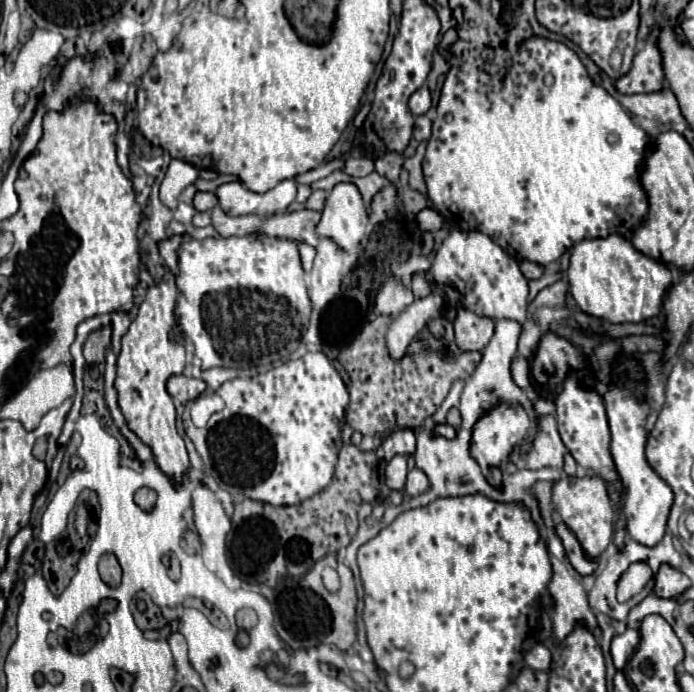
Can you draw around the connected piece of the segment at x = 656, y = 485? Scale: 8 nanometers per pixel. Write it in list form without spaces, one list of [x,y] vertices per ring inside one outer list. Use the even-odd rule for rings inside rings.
[[[609,386],[603,400],[607,408],[609,428],[611,428],[611,456],[615,462],[615,468],[621,478],[621,492],[623,492],[623,514],[627,520],[627,532],[631,538],[643,546],[655,546],[663,534],[667,516],[673,504],[673,492],[667,486],[667,482],[655,474],[655,470],[647,464],[645,458],[645,442],[647,442],[647,416],[649,416],[649,402],[639,400],[633,394],[635,388],[631,386]]]

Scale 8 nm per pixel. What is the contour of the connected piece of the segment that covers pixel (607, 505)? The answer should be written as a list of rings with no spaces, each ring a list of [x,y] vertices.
[[[585,476],[585,478],[561,478],[553,486],[553,504],[555,510],[561,514],[567,528],[577,536],[583,550],[591,558],[599,558],[599,554],[607,548],[607,544],[613,538],[613,504],[607,494],[607,486],[597,476]]]

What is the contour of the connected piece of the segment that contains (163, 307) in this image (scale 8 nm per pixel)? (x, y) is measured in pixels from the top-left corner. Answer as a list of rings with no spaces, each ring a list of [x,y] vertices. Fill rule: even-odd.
[[[169,236],[159,242],[159,252],[165,260],[165,274],[161,282],[147,288],[145,300],[141,302],[137,316],[131,320],[127,334],[121,340],[121,354],[117,358],[117,380],[115,390],[119,392],[119,406],[127,420],[127,426],[147,444],[151,446],[159,468],[173,476],[177,482],[189,470],[189,456],[185,450],[183,438],[175,428],[175,406],[171,396],[167,394],[165,382],[173,374],[181,374],[185,368],[185,348],[175,342],[171,336],[171,328],[175,326],[175,262],[177,250],[187,236]]]

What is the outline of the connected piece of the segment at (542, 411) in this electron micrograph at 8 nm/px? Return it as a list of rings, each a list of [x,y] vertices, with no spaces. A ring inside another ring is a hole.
[[[538,398],[534,401],[534,411],[537,418],[546,416],[548,414],[554,414],[556,411],[554,402],[549,399]]]

